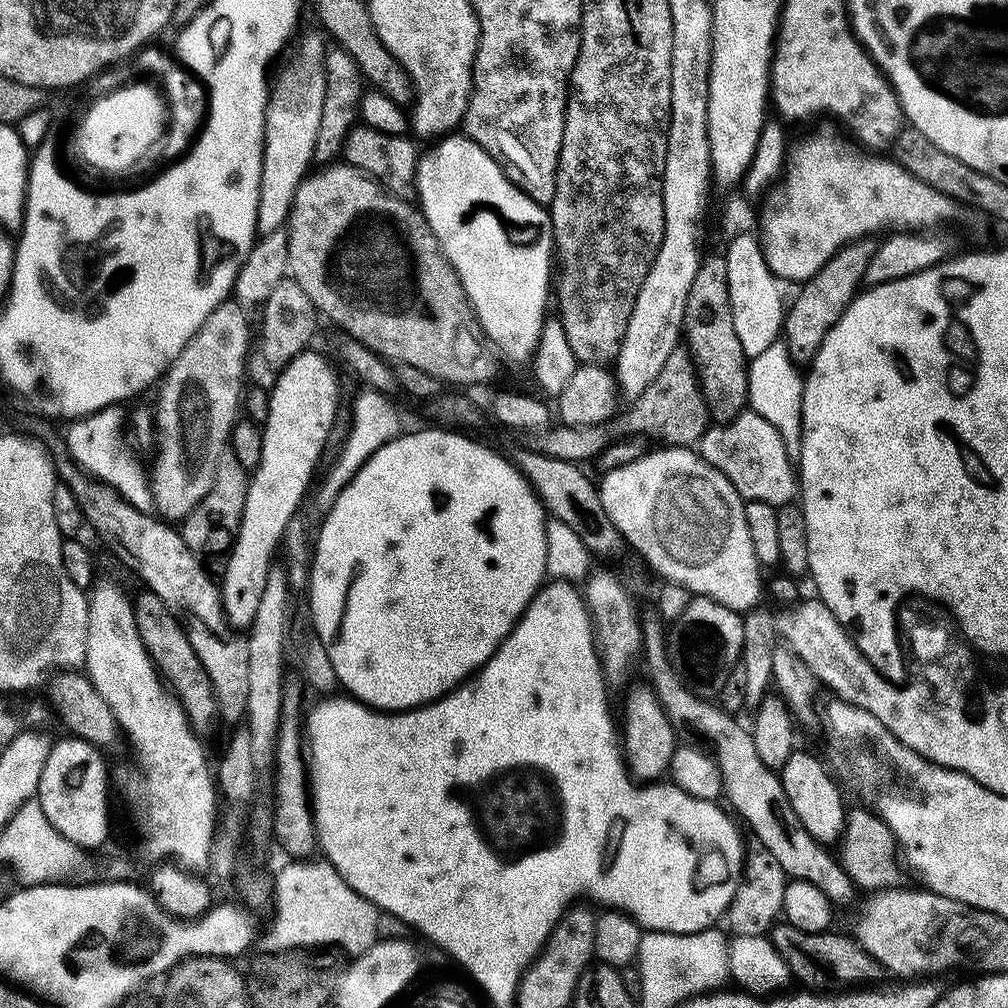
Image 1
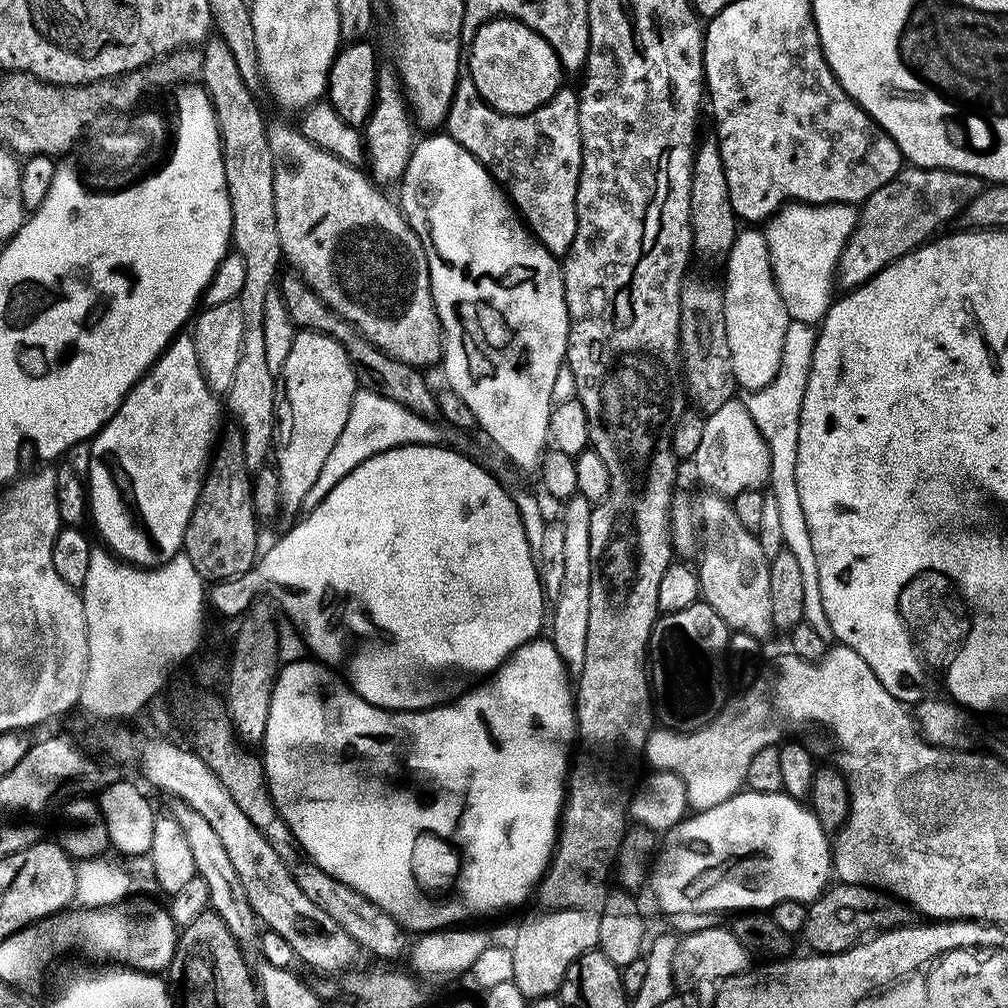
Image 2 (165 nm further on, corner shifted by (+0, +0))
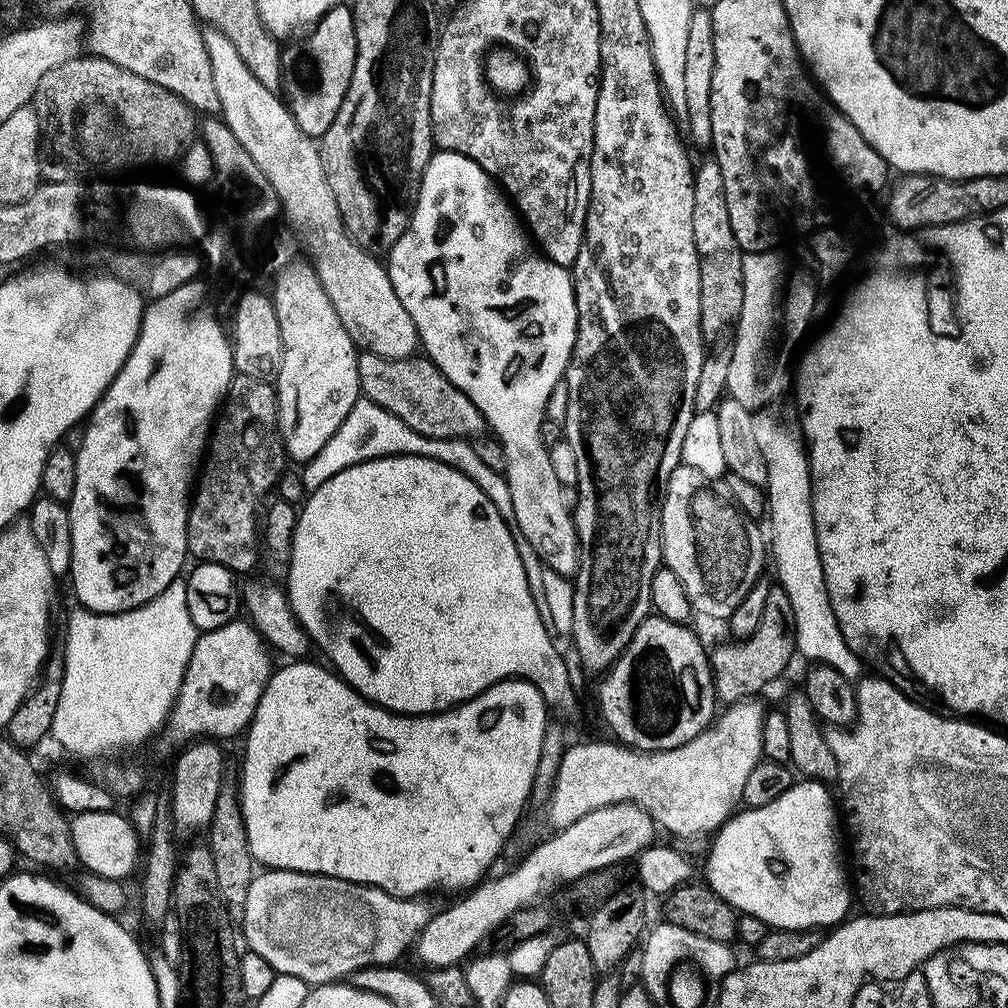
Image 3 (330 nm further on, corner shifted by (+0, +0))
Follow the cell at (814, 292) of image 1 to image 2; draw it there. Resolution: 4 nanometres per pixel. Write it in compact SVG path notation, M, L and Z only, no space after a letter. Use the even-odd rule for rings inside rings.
M901 167L894 179L874 190L874 194L863 201L859 209L860 221L840 255L836 284L844 290L861 288L883 268L947 229L947 224L967 210L985 187L985 181L969 172L955 172L949 168Z

